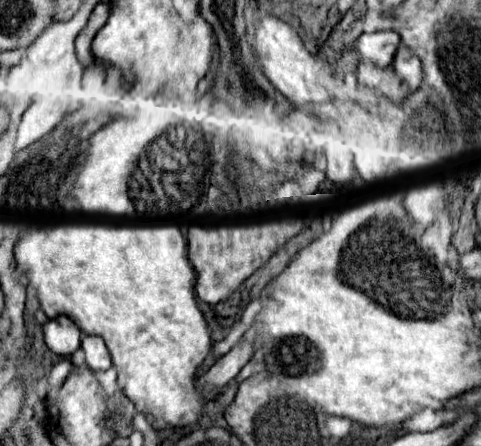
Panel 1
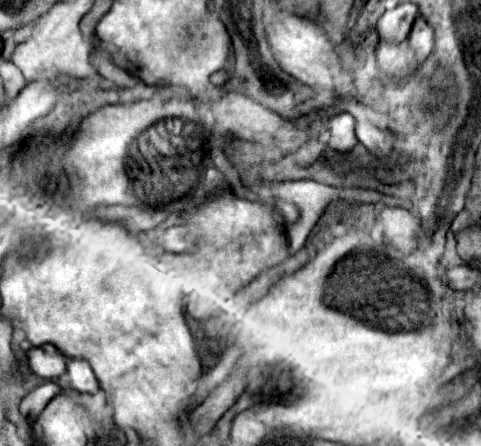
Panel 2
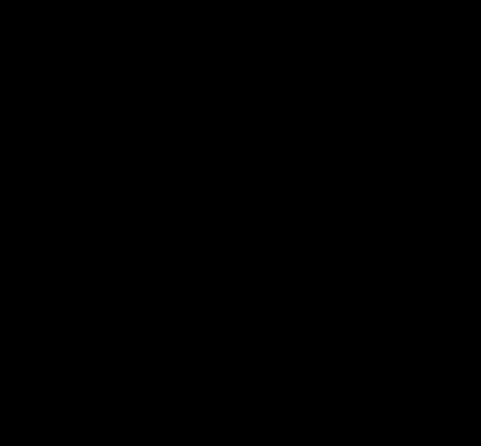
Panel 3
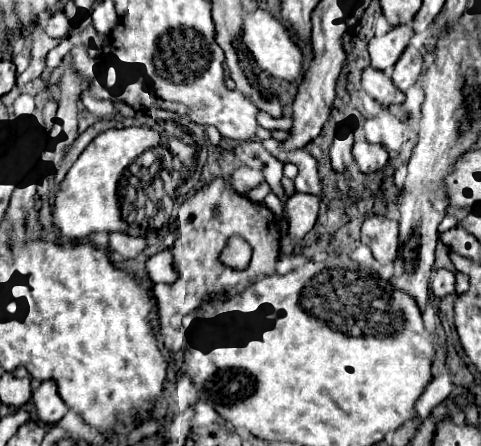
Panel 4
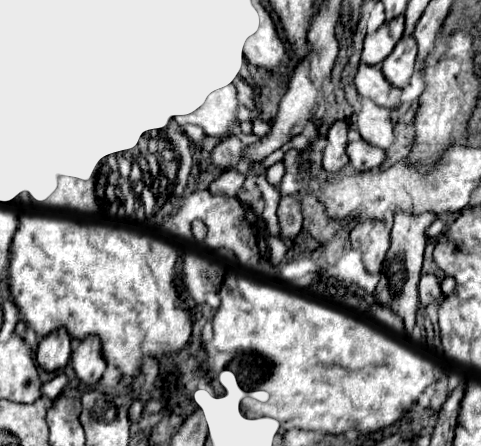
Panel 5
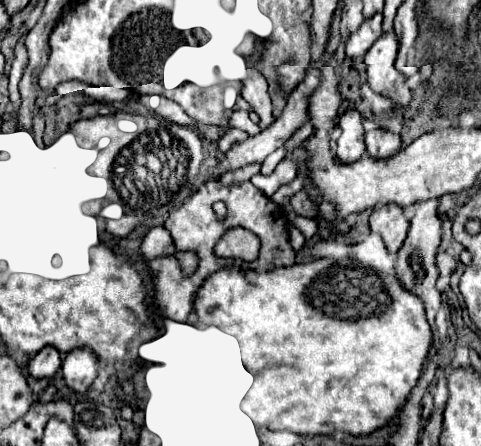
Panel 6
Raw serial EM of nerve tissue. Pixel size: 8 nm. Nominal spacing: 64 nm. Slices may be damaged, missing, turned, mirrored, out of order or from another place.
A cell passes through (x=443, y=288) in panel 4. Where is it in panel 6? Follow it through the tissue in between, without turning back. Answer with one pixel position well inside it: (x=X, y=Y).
(x=445, y=263)

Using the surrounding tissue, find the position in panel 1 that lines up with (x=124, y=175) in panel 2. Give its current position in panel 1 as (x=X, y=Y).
(x=123, y=197)

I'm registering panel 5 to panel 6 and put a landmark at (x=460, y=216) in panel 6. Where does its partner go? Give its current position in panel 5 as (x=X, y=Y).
(x=441, y=238)

